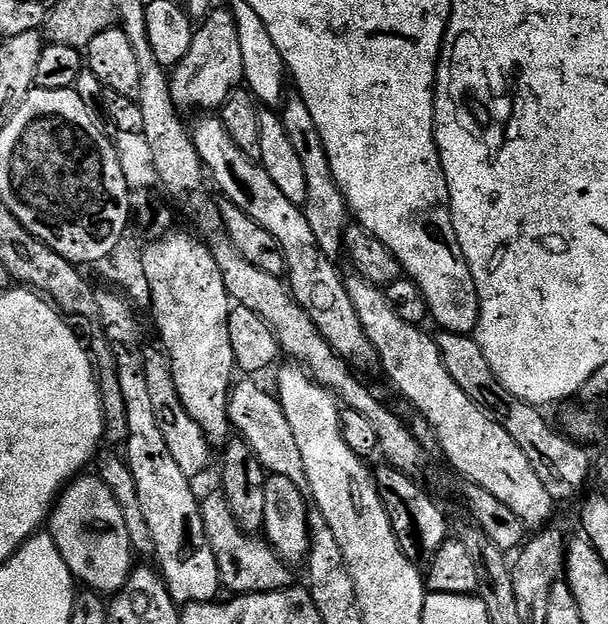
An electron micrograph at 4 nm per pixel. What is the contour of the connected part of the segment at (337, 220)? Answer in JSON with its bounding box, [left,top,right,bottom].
[278,93,350,260]

